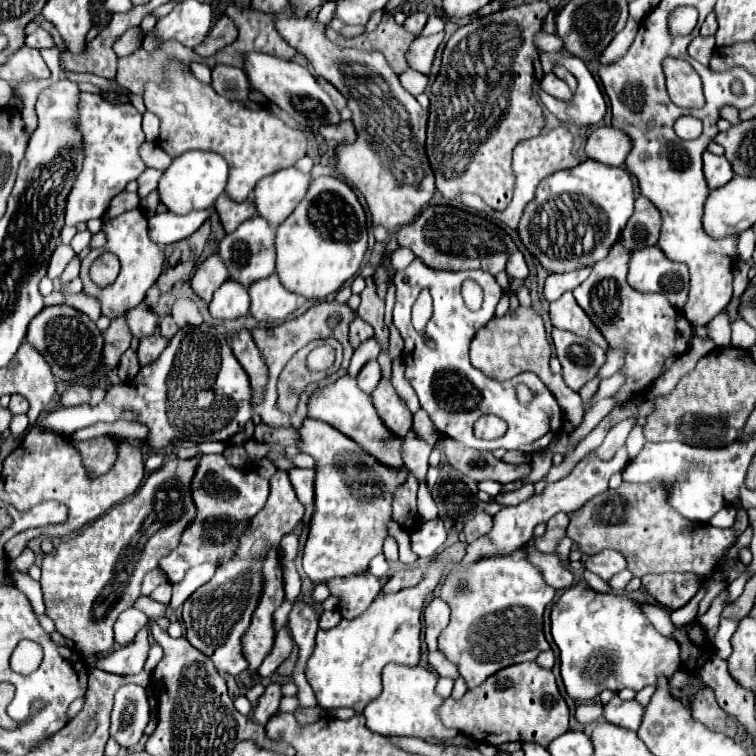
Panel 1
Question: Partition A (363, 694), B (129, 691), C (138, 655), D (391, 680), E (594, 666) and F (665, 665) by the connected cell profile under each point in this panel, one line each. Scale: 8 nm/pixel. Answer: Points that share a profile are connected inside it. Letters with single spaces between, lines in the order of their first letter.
A
B
C
D
E F

